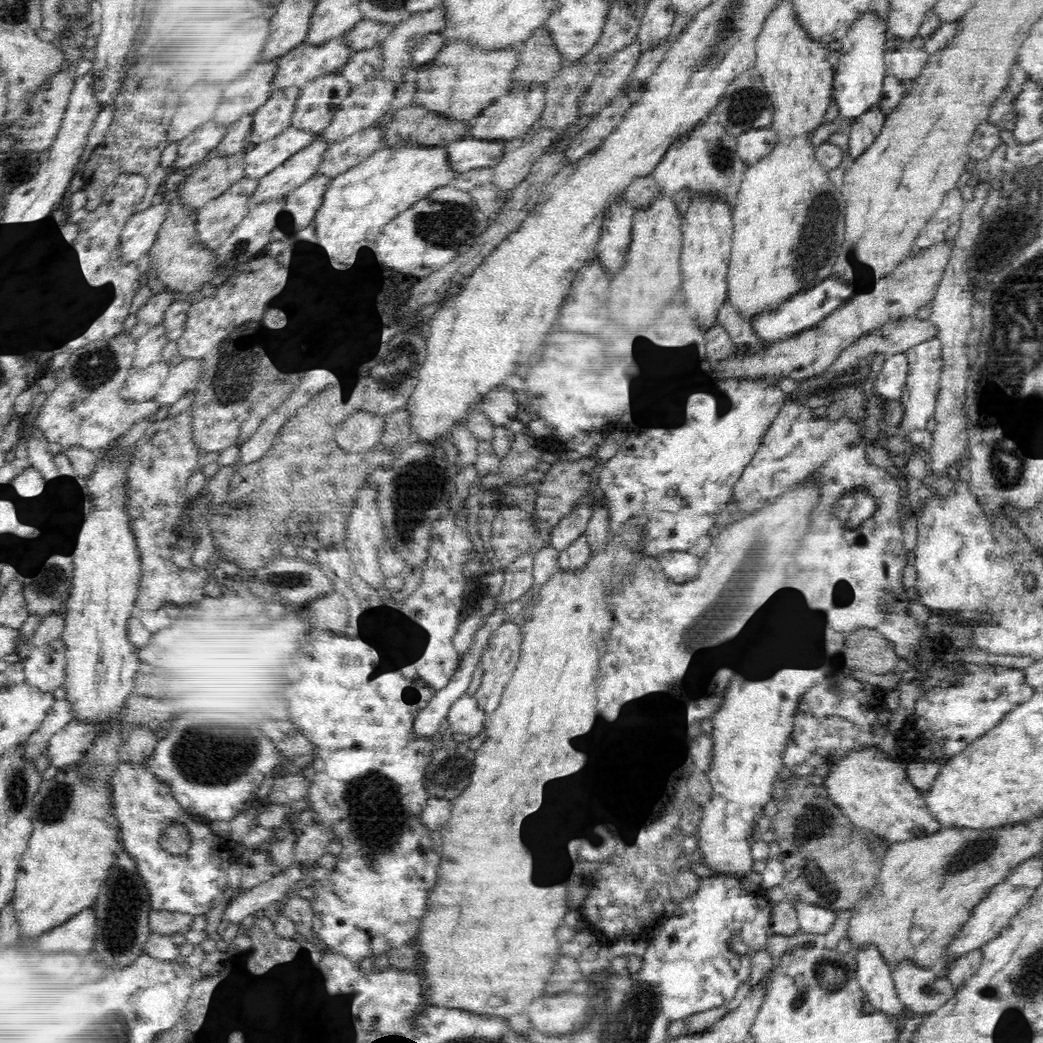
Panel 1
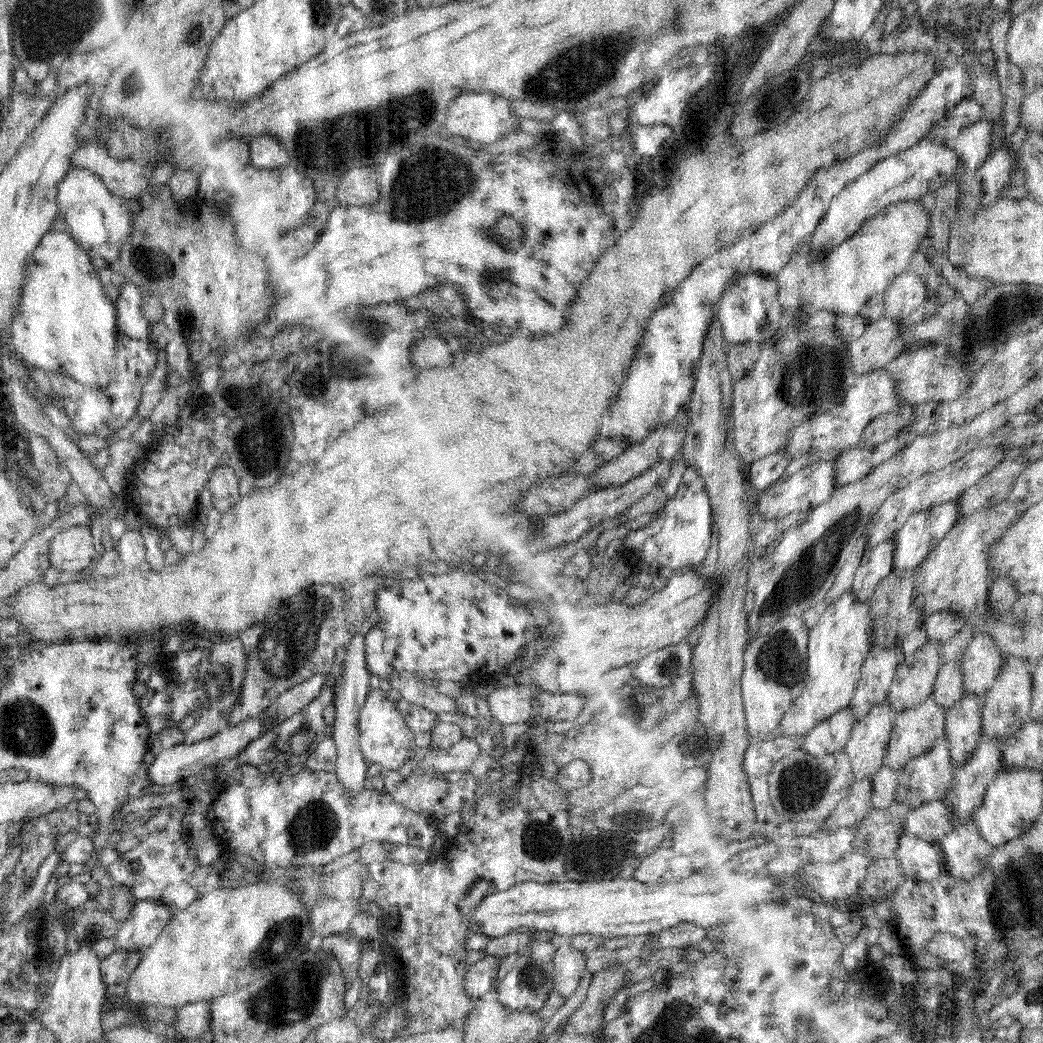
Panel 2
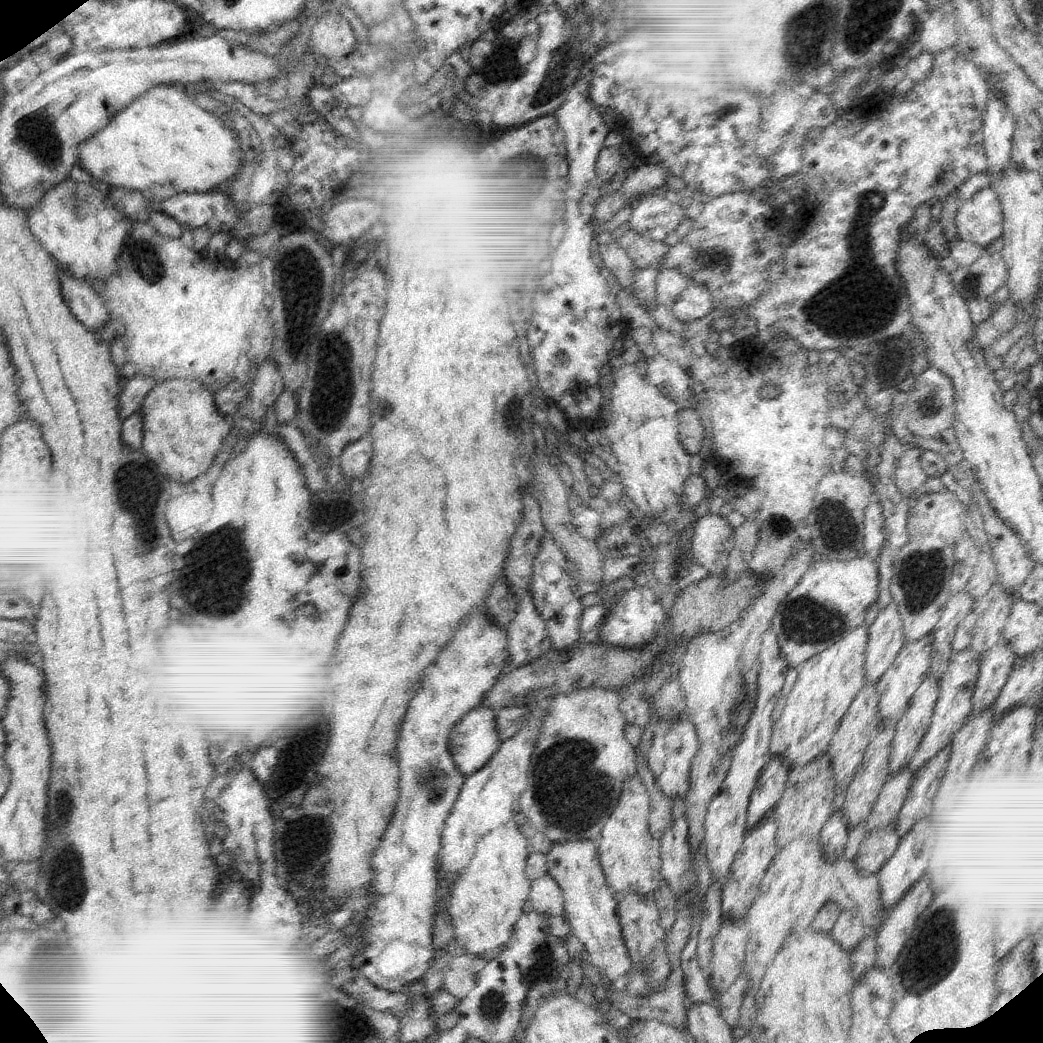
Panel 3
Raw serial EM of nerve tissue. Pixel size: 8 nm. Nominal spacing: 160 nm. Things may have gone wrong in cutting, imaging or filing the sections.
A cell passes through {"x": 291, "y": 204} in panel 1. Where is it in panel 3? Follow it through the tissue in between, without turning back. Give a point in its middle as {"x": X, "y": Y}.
{"x": 883, "y": 647}

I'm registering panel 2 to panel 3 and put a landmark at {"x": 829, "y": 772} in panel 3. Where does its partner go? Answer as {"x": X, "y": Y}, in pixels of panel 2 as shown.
{"x": 902, "y": 624}

